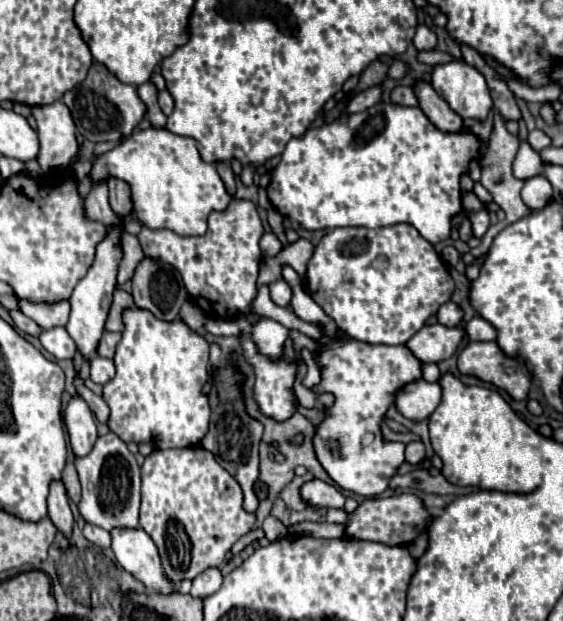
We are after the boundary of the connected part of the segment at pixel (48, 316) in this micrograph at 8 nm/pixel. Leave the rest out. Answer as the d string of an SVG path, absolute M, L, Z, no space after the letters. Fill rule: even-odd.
M18 300L18 304L20 304L20 310L44 330L66 326L70 316L70 302L66 300L60 304L32 304L26 300Z

